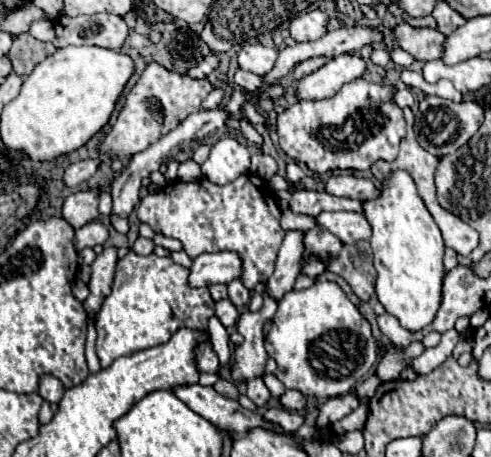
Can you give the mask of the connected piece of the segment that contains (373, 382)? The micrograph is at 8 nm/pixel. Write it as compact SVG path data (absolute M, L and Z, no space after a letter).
M371 374L369 378L365 378L365 380L355 388L355 394L363 396L363 398L371 398L371 396L375 394L375 390L377 390L379 384L381 384L381 378L377 378L375 374Z

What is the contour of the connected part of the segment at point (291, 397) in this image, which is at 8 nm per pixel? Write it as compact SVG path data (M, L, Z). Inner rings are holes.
M285 390L285 394L279 398L285 410L295 410L295 412L305 412L305 396L299 390Z

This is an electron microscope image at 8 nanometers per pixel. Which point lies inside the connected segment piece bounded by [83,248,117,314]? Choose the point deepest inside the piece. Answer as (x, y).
(104, 266)

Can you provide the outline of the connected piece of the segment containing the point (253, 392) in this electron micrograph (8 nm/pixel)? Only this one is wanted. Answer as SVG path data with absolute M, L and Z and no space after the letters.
M251 378L249 382L247 382L247 398L251 400L251 402L255 402L257 406L265 406L267 404L267 400L269 400L269 390L267 390L267 386L263 384L263 378Z

